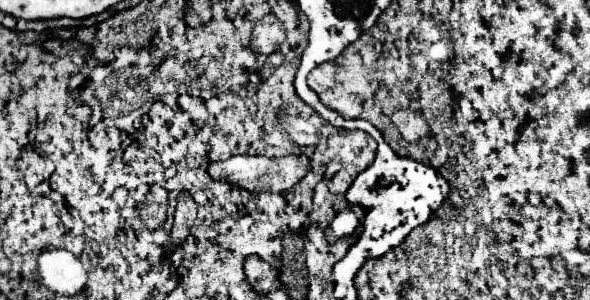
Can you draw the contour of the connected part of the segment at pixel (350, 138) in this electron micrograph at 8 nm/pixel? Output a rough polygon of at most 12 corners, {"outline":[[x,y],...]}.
{"outline":[[333,128],[326,146],[340,146],[334,175],[322,183],[352,183],[372,165],[376,141],[364,131]]}

